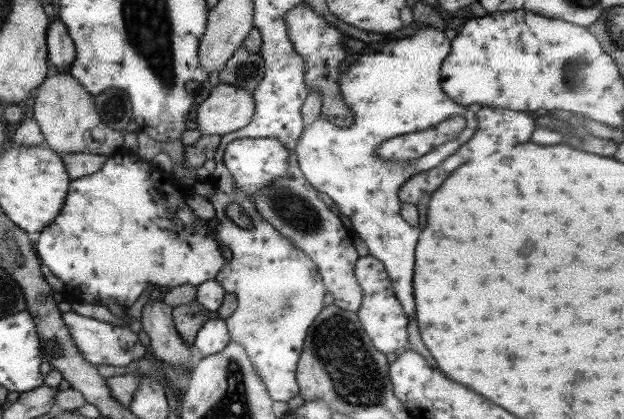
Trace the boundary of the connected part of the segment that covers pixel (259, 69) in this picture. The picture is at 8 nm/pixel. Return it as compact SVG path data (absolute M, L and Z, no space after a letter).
M243 44L219 73L219 82L247 89L253 94L265 75L263 59Z

